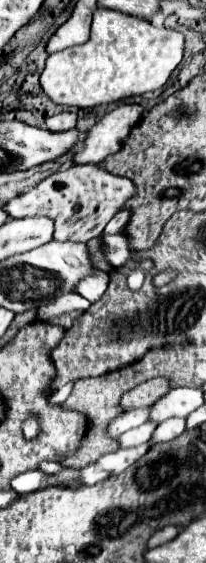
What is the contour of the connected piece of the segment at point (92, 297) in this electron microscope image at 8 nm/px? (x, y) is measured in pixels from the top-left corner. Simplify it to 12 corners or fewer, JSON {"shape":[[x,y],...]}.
{"shape":[[103,271],[83,277],[73,287],[87,301],[99,301],[109,284]]}

